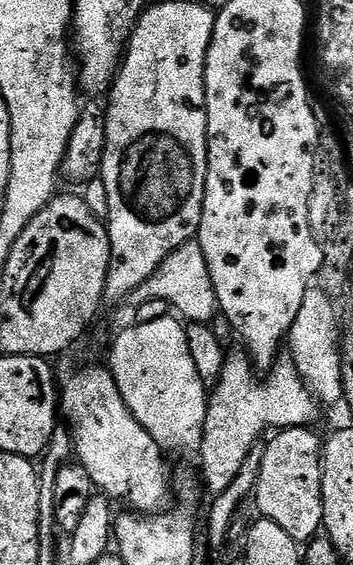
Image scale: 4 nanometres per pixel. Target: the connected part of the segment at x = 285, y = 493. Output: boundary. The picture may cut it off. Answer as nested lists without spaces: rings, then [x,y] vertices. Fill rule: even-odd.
[[[309,427],[300,429],[283,429],[274,432],[268,438],[263,455],[262,467],[259,470],[257,485],[252,491],[252,500],[257,500],[258,514],[261,517],[271,519],[271,523],[279,523],[291,539],[298,543],[308,543],[322,532],[323,526],[323,495],[321,494],[321,451],[322,438],[313,434]]]

